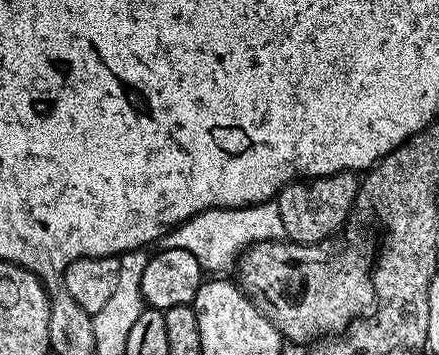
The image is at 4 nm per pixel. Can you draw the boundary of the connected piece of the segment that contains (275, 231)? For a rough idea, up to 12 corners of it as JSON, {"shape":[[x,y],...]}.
{"shape":[[279,203],[207,209],[160,239],[223,274],[286,235]]}

